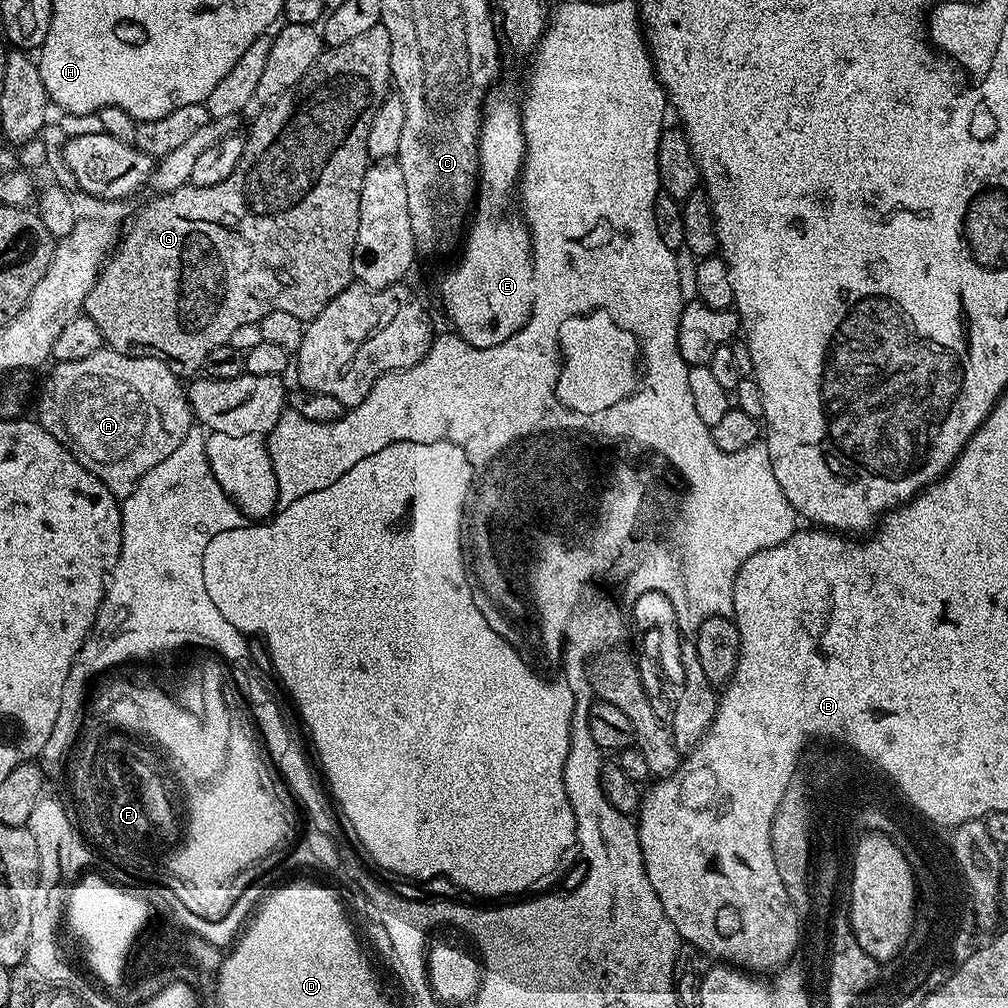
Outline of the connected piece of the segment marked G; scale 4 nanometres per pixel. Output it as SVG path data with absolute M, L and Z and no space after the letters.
M379 23L366 30L366 34L358 34L358 38L353 38L351 42L321 52L314 66L295 88L261 107L264 109L253 118L252 129L246 132L242 158L238 158L238 166L234 166L234 174L230 174L226 182L218 182L218 186L197 188L189 182L178 190L157 195L153 204L146 205L137 216L135 213L131 217L127 225L128 233L126 228L110 259L100 269L100 277L94 282L90 294L86 294L82 309L83 315L94 318L94 326L98 326L107 347L115 352L125 352L127 356L153 356L159 360L167 360L172 372L188 378L203 369L210 350L218 350L218 346L228 343L230 334L234 334L238 326L259 324L262 318L266 318L266 314L274 314L274 310L286 310L286 314L294 314L294 318L310 321L322 314L330 301L338 298L338 294L342 294L342 290L346 290L353 283L352 259L354 242L358 238L362 178L366 178L370 163L366 138L370 138L370 122L374 122L378 106L382 106L394 84L392 62L386 62L386 58L382 56L382 46L386 46L386 38L390 38L390 34Z

